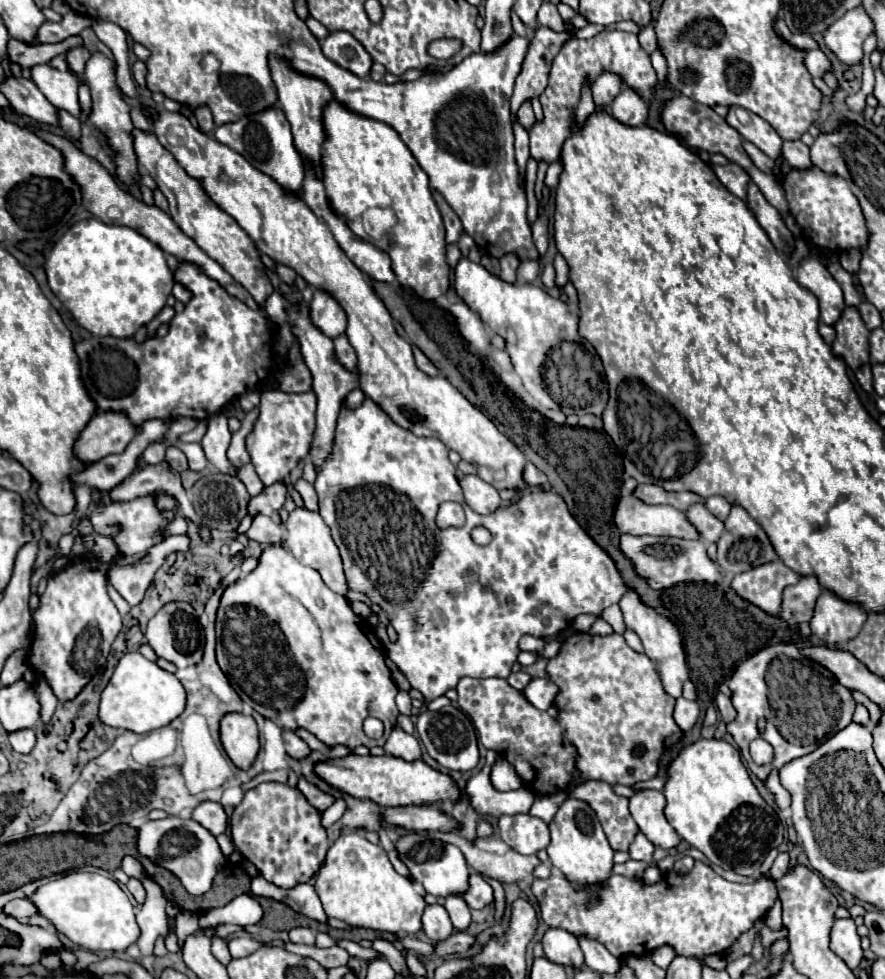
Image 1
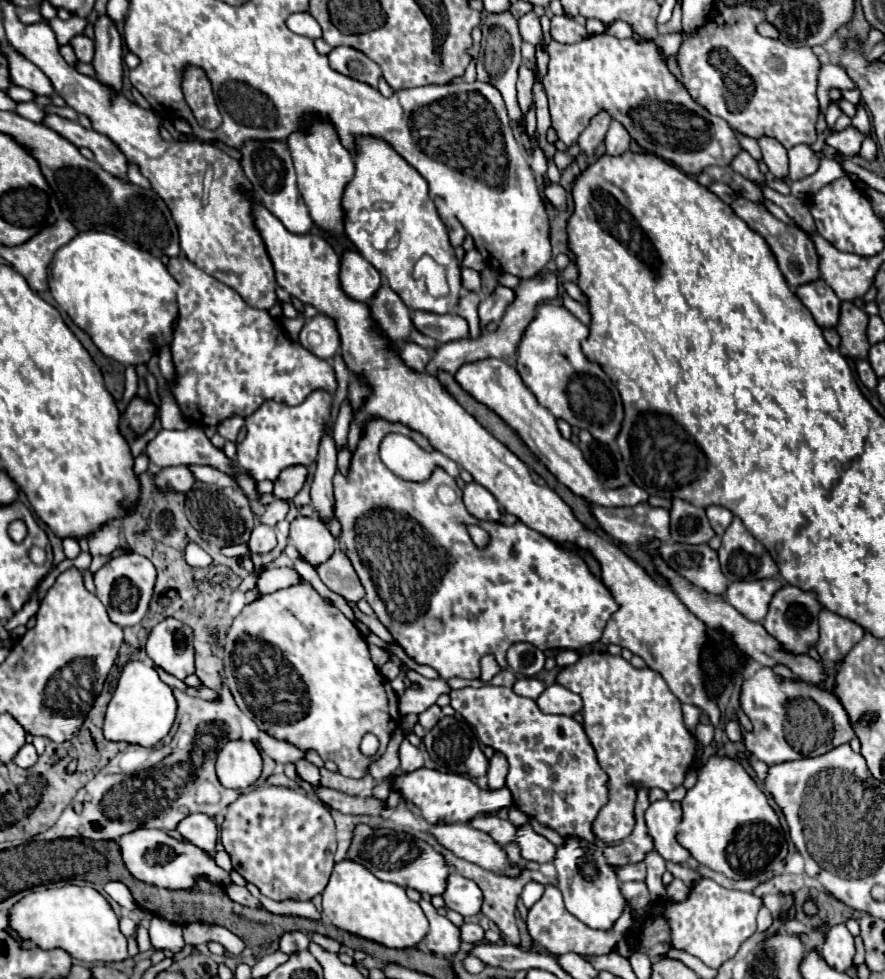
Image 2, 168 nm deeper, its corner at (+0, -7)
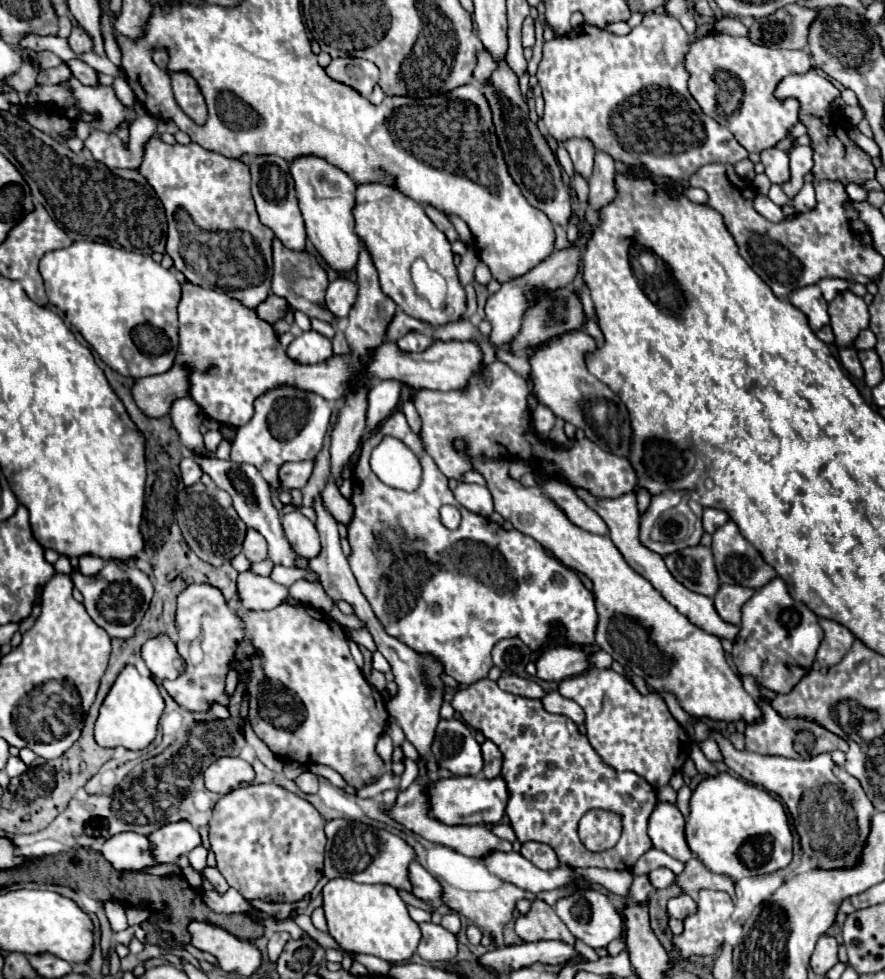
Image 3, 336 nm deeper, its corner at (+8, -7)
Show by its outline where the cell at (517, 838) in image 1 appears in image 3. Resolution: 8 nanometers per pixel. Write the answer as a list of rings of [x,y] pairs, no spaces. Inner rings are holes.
[[[524,842],[520,848],[520,854],[530,860],[534,866],[538,866],[540,870],[554,870],[558,868],[558,856],[552,848],[548,848],[548,844],[540,844],[540,842]]]

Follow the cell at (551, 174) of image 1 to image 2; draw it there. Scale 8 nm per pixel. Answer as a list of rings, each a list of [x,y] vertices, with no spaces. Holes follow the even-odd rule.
[[[572,144],[568,152],[556,152],[556,156],[554,156],[554,162],[556,162],[558,170],[562,172],[564,168],[568,168],[568,166],[574,162],[574,158],[576,158],[578,154],[580,154],[580,150],[576,148],[576,144]]]

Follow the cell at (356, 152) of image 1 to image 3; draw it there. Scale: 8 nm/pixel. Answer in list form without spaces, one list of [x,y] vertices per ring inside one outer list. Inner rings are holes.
[[[384,182],[358,184],[354,196],[356,196],[356,206],[352,210],[356,220],[354,228],[364,248],[368,248],[372,256],[372,262],[380,276],[382,292],[390,296],[400,310],[432,326],[460,320],[460,316],[466,310],[466,292],[456,274],[454,254],[450,250],[450,242],[446,240],[446,236],[432,224],[432,220],[428,220],[422,204],[402,194],[394,184],[384,184]],[[416,258],[426,260],[430,270],[436,270],[446,278],[448,294],[446,294],[444,306],[432,308],[426,298],[414,292],[414,286],[410,280],[410,264]]]

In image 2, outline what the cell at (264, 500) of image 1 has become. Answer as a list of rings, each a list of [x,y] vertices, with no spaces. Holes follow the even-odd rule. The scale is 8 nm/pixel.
[[[298,464],[298,466],[288,466],[280,472],[278,480],[274,482],[274,496],[282,500],[292,500],[300,488],[304,486],[308,476],[308,468]]]

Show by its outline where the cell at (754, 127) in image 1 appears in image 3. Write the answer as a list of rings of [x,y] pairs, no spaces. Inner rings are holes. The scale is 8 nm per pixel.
[[[768,148],[760,152],[760,162],[766,168],[766,176],[770,178],[772,184],[782,184],[788,180],[788,154],[778,148]]]

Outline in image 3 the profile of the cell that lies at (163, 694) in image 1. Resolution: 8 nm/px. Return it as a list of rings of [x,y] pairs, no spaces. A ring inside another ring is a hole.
[[[126,666],[118,674],[104,704],[100,706],[100,716],[94,726],[96,742],[106,748],[124,746],[128,750],[144,750],[156,738],[156,728],[162,712],[164,698],[160,696],[152,676],[142,676],[134,666]]]

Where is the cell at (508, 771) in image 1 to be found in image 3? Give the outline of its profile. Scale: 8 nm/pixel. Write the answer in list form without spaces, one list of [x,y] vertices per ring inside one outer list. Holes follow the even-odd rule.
[[[486,740],[482,744],[482,756],[484,756],[484,770],[482,770],[484,778],[488,778],[488,780],[496,778],[502,768],[502,752],[498,750],[498,746],[494,742]]]

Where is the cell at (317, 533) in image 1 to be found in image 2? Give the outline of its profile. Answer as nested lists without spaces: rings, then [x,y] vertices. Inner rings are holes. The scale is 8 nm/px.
[[[296,516],[290,524],[290,540],[312,566],[322,564],[334,552],[334,536],[330,530],[316,518]]]

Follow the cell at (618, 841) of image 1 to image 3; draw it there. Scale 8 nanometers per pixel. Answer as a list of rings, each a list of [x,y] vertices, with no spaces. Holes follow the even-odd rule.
[[[488,678],[470,684],[466,690],[458,690],[452,698],[452,708],[464,718],[464,722],[468,726],[482,732],[488,740],[492,740],[500,748],[500,752],[504,756],[502,778],[504,778],[504,782],[508,786],[508,794],[510,794],[506,814],[522,844],[530,842],[530,840],[544,842],[554,848],[560,862],[574,866],[574,868],[576,866],[580,866],[580,868],[598,866],[598,868],[610,868],[610,870],[632,870],[636,860],[646,850],[652,848],[652,840],[646,834],[646,826],[648,826],[648,816],[652,814],[654,806],[658,804],[654,786],[650,786],[644,778],[640,778],[634,772],[618,774],[616,770],[606,766],[602,762],[602,758],[590,746],[588,738],[584,734],[580,734],[578,726],[570,718],[566,718],[562,714],[546,712],[540,700],[528,700],[522,696],[508,694],[508,692],[500,690],[500,686]],[[590,808],[608,808],[612,812],[622,814],[624,830],[614,848],[604,850],[604,852],[590,852],[580,842],[576,824]]]

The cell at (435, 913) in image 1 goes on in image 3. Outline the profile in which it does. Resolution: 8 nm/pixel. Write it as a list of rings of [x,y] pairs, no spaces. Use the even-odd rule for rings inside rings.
[[[422,922],[422,940],[418,946],[418,954],[428,962],[448,962],[456,956],[456,936],[440,924]]]

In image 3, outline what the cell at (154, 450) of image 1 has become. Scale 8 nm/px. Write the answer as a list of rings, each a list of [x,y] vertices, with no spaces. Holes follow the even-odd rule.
[[[84,554],[80,556],[80,572],[86,576],[92,576],[96,572],[100,572],[104,566],[104,560],[100,556],[92,556],[92,554]]]

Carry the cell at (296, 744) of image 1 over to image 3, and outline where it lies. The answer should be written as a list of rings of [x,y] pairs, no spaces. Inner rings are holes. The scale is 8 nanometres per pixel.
[[[302,772],[296,780],[296,786],[302,790],[302,792],[306,792],[306,794],[316,794],[318,792],[318,776],[316,774],[312,774],[312,772]]]

